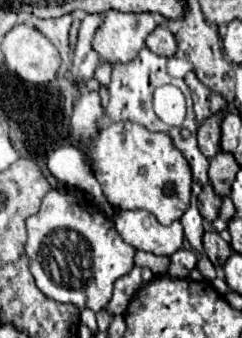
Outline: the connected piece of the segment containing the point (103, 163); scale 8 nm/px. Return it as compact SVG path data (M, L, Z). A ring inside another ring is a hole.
M114 122L92 144L90 162L106 200L118 210L148 210L168 226L180 220L190 204L190 164L166 132L150 132L136 122Z

